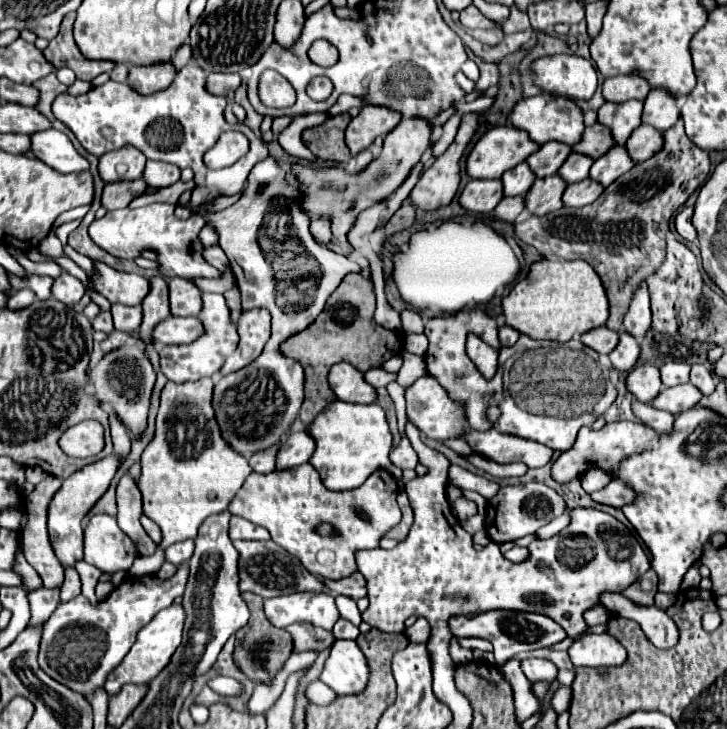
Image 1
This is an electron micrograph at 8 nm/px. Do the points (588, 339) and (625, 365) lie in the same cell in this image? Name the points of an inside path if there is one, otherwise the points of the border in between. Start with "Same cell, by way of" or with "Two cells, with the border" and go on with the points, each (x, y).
Two cells, with the border (609, 355), (614, 350), (614, 347), (618, 344), (620, 332)

